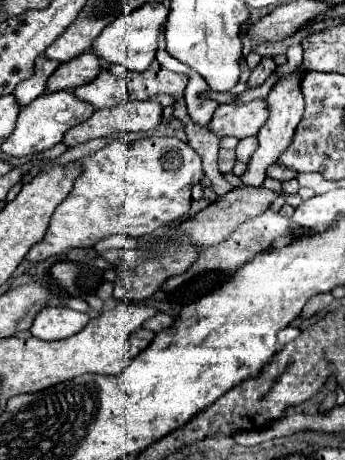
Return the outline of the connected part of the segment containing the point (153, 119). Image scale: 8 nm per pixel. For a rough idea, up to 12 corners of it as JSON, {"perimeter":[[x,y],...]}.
{"perimeter":[[122,101],[68,129],[74,147],[118,131],[150,131],[156,101]]}

